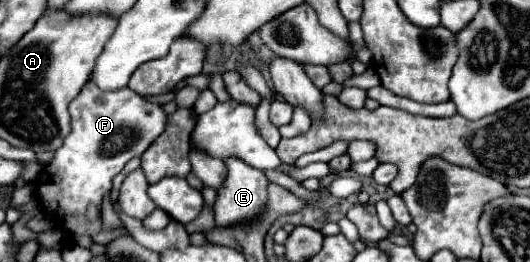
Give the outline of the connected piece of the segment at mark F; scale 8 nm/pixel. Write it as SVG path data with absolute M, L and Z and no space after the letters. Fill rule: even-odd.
M85 84L79 96L69 104L69 114L71 114L71 132L65 138L63 146L55 150L55 158L51 160L49 166L45 166L41 174L43 184L53 184L57 188L55 192L55 204L51 204L51 186L39 186L37 196L41 204L45 206L47 212L67 212L67 214L57 214L63 218L63 226L67 228L69 234L95 234L101 230L101 220L87 222L85 220L85 208L89 204L101 204L103 196L111 192L111 180L123 170L123 166L131 160L141 156L153 140L165 130L167 126L167 114L163 112L159 102L149 102L143 96L135 94L129 88L119 88L119 90L107 90L103 92L95 84Z

